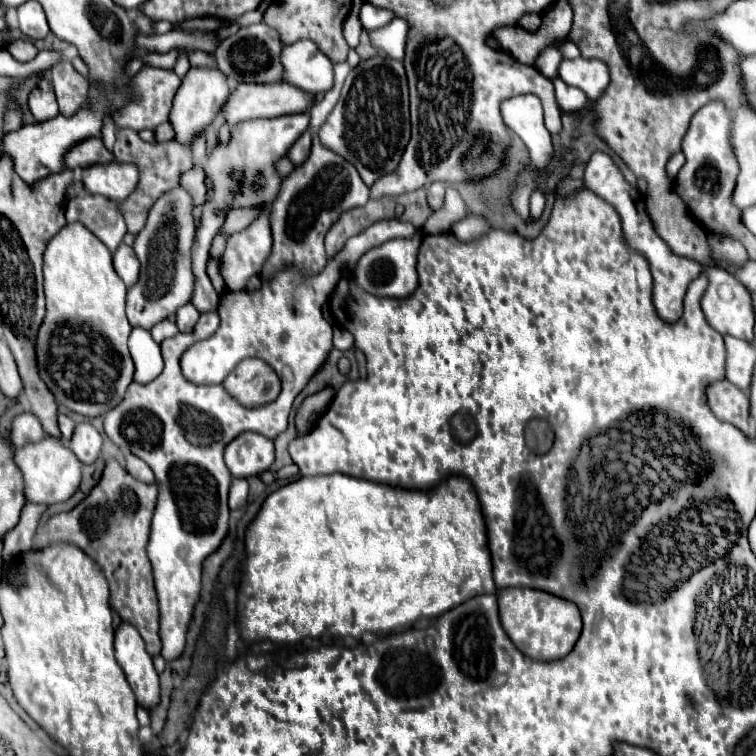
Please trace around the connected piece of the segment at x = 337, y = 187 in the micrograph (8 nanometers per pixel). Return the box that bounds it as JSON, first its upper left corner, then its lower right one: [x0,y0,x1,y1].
[261,62,369,280]

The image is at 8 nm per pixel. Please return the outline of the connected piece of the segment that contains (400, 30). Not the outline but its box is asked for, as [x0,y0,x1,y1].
[369,18,409,60]

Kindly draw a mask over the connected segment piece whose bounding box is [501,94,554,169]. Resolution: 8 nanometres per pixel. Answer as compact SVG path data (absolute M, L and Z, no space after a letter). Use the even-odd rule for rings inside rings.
M515 96L501 104L503 122L519 134L528 148L531 162L539 169L545 168L553 159L551 134L543 124L543 108L535 96Z

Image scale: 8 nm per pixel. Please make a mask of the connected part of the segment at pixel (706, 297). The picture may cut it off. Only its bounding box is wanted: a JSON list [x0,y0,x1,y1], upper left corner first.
[701,266,755,340]

